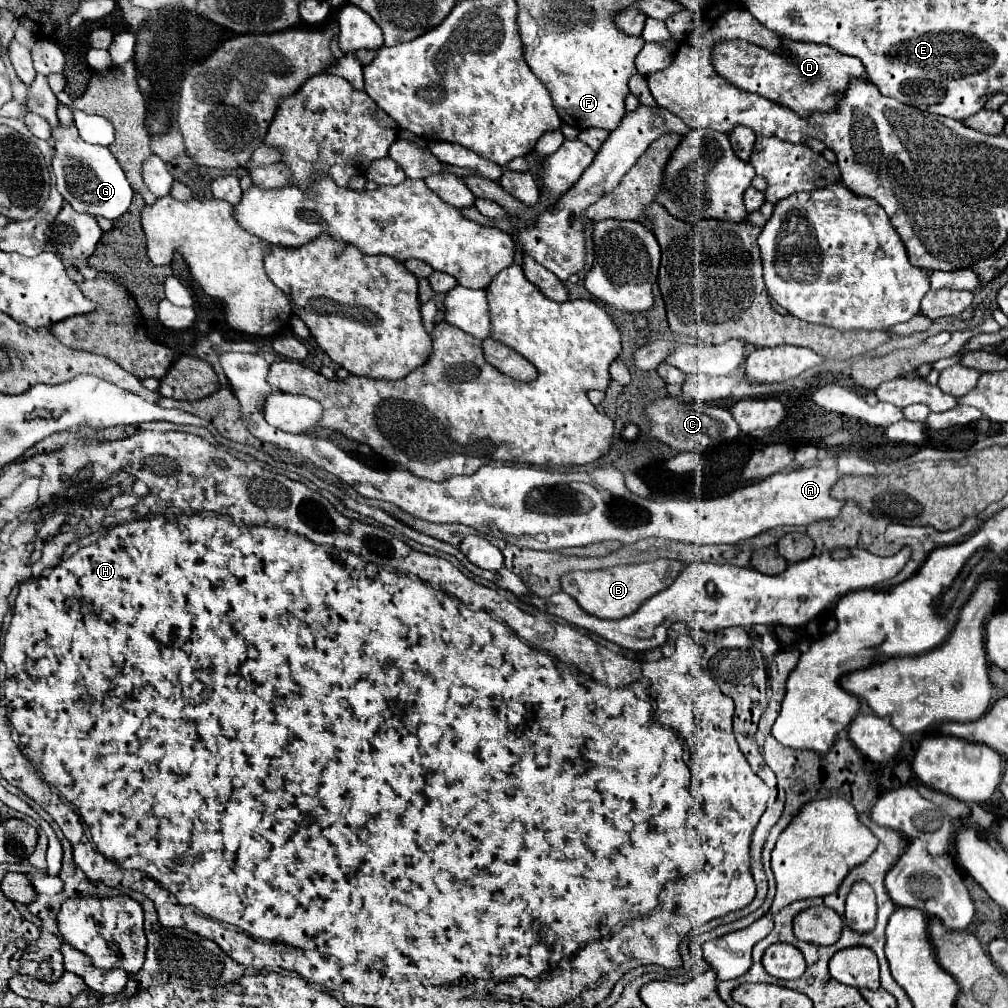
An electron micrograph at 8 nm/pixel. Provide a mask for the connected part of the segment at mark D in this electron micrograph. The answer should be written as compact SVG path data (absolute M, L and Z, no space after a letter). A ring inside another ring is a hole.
M783 36L781 44L783 52L771 52L747 40L723 40L713 46L713 68L739 90L765 96L797 112L801 118L809 118L813 112L835 110L851 80L867 80L863 64L853 56L835 52L823 44L799 44Z

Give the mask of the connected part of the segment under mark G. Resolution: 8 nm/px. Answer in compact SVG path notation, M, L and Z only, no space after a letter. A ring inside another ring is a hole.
M59 124L57 128L51 130L55 146L53 146L53 174L57 178L57 190L59 194L77 210L77 212L85 212L91 216L103 216L107 220L115 220L121 214L127 212L131 198L133 198L133 190L119 166L119 162L115 160L115 156L109 152L109 148L99 146L99 144L89 144L85 142L75 124L63 126Z

